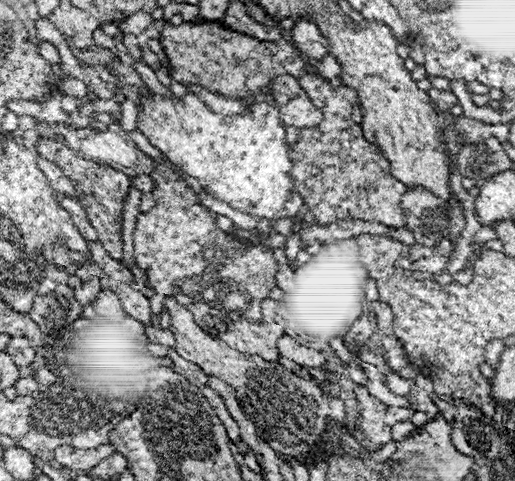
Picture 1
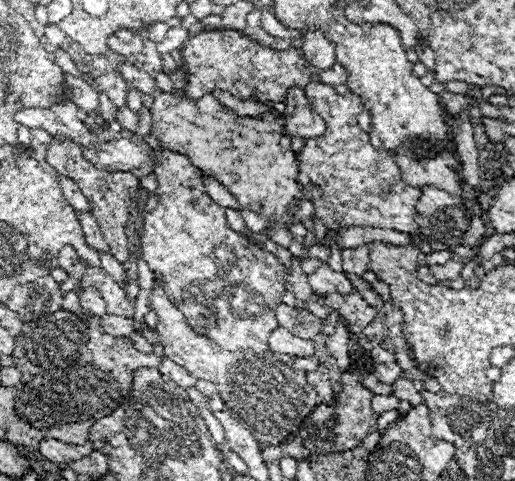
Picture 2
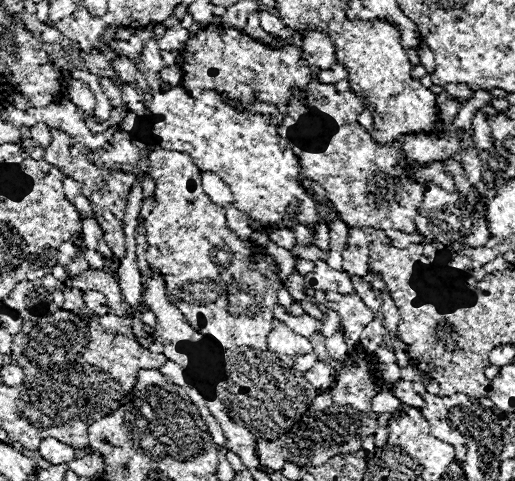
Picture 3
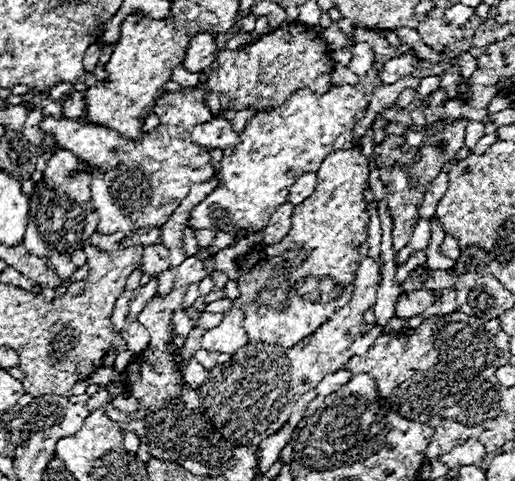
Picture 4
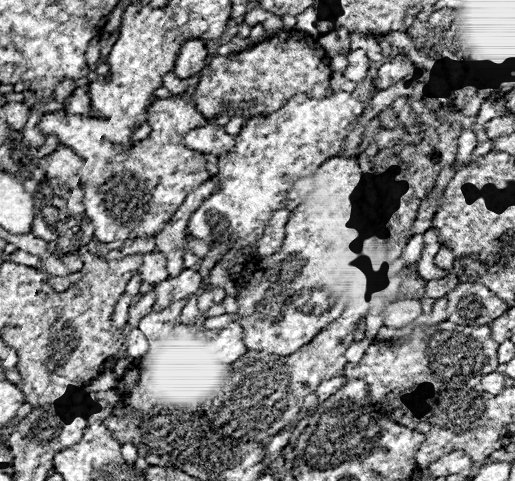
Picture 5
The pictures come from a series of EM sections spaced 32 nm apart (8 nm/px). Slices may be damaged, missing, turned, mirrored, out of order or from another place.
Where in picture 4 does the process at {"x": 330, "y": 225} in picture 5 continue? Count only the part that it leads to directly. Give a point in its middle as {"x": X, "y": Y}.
{"x": 289, "y": 286}

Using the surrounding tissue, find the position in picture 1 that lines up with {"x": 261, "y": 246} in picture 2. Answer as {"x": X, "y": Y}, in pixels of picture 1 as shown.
{"x": 250, "y": 245}

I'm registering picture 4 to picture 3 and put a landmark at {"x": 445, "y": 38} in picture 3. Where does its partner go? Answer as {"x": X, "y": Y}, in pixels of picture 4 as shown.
{"x": 72, "y": 36}

